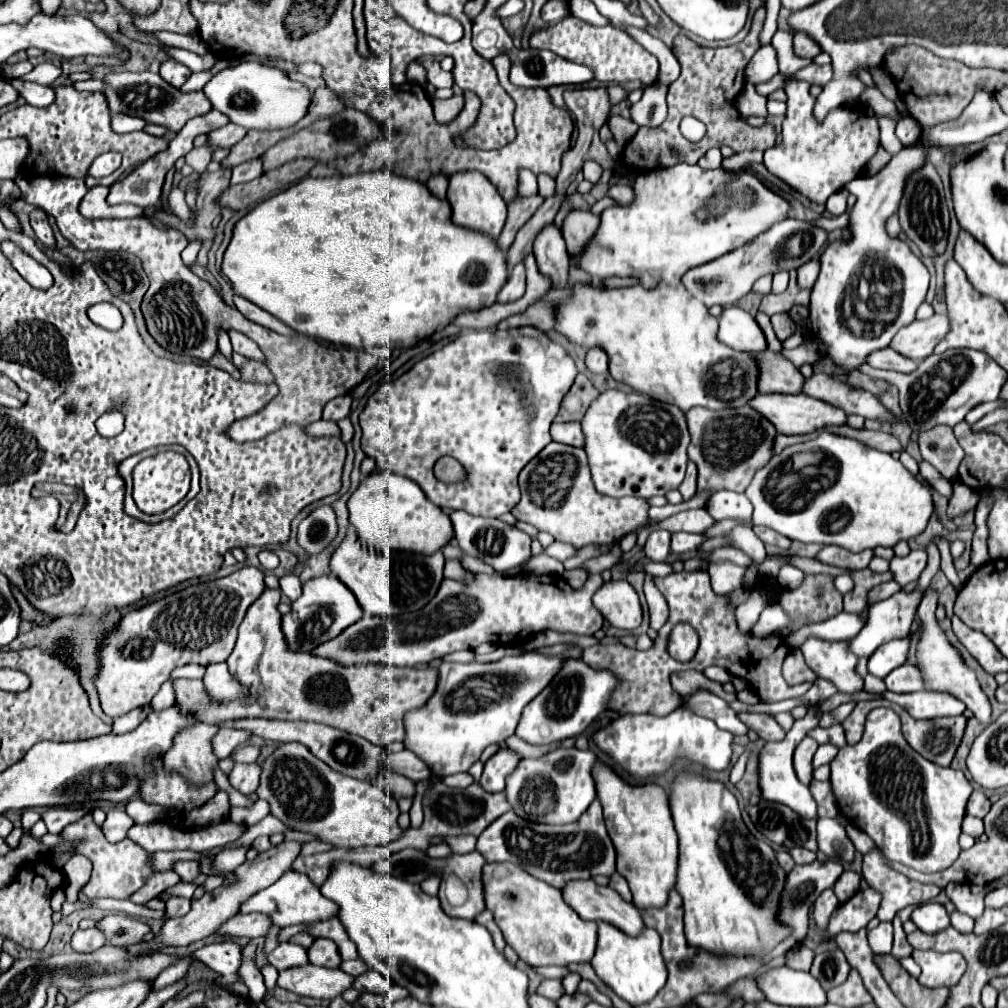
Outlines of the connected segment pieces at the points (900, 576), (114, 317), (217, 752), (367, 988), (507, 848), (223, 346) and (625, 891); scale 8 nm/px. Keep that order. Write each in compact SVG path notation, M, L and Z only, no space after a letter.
M910 551L908 557L894 557L890 561L890 571L892 571L892 579L900 585L906 587L908 583L916 581L920 577L920 573L924 571L928 561L926 551Z
M98 303L98 305L90 307L88 309L88 317L96 325L100 325L104 329L110 329L110 331L118 331L122 327L122 323L124 323L122 321L122 313L110 303Z
M218 729L212 737L212 753L216 759L226 759L240 743L248 741L250 735L246 731L232 731L232 729Z
M366 971L364 975L356 977L354 989L358 989L360 993L388 993L390 989L390 979L386 979L384 975L376 973L376 971Z
M598 799L588 807L586 813L582 813L578 821L568 825L530 823L508 811L486 827L486 831L478 837L476 849L484 855L488 863L508 861L520 865L532 877L556 889L560 889L566 881L590 879L596 875L610 877L616 871L616 851L608 837Z
M220 329L218 331L218 349L233 364L232 361L232 344L227 332Z
M614 873L614 875L610 877L610 887L616 889L616 891L622 895L624 901L632 901L632 893L630 893L630 889L628 889L628 883L626 883L626 879L624 879L620 873Z

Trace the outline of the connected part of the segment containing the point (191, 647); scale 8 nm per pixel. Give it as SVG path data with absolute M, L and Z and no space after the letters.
M242 567L228 577L190 585L122 615L118 629L110 631L98 645L100 667L94 677L94 687L102 711L108 717L118 717L148 705L174 667L226 661L234 649L236 629L242 623L246 609L264 589L264 573L256 567Z

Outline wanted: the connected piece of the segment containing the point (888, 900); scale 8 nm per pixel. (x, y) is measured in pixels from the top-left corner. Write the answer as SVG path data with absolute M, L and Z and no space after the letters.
M880 849L864 855L862 877L868 885L882 893L882 905L878 911L880 921L892 921L894 915L906 905L920 905L934 899L940 889L936 885L924 885L904 877L902 873L888 867Z

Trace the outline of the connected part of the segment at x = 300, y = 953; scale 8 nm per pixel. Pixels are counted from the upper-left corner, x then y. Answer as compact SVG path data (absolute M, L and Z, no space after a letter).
M280 943L272 953L266 955L266 961L274 965L278 971L282 971L282 969L304 965L308 961L308 953L304 951L304 947L296 943Z

